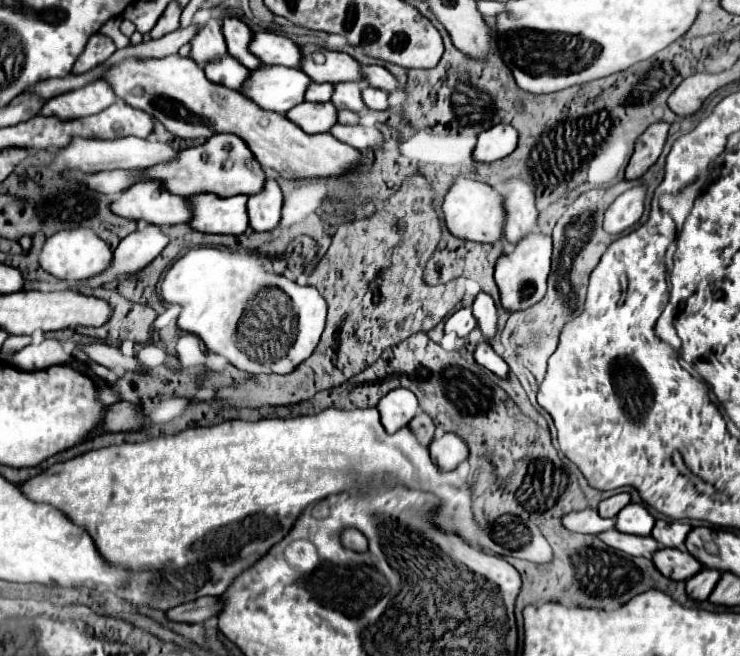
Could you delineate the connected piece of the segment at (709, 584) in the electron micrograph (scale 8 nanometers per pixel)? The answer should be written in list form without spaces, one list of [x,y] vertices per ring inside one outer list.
[[[705,567],[687,581],[687,595],[695,601],[705,601],[711,595],[711,591],[715,589],[719,579],[721,579],[721,571]]]

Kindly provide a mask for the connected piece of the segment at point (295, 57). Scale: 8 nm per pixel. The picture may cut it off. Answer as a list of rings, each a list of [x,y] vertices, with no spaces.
[[[255,33],[253,35],[253,55],[257,55],[267,65],[285,65],[299,69],[303,63],[301,49],[283,35],[275,33]]]

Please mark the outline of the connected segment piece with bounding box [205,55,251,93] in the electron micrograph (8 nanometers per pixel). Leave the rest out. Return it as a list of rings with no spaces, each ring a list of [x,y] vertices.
[[[225,55],[225,59],[221,59],[221,63],[209,63],[205,65],[205,75],[209,81],[219,83],[227,89],[233,91],[241,91],[243,93],[243,85],[249,79],[249,69],[243,67],[241,63],[237,63],[231,55]]]

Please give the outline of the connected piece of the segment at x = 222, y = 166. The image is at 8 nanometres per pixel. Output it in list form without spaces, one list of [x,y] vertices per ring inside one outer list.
[[[231,133],[209,137],[205,143],[181,149],[175,159],[159,163],[145,173],[147,179],[161,179],[163,187],[177,195],[257,195],[265,187],[265,171],[243,139]]]

